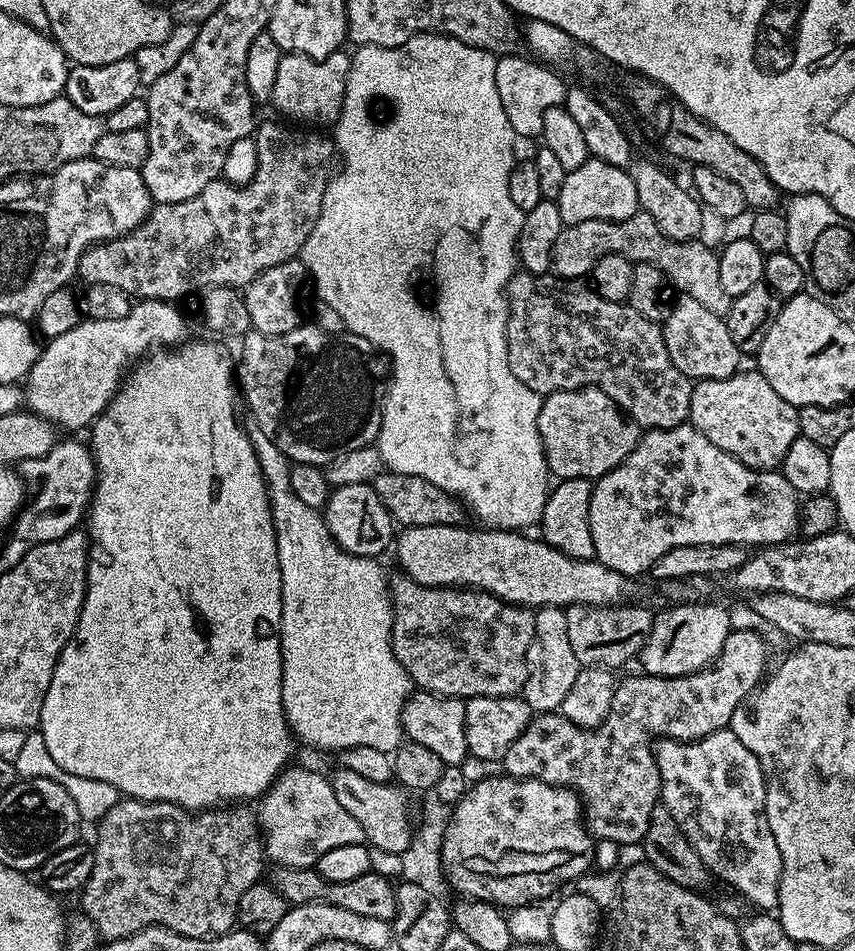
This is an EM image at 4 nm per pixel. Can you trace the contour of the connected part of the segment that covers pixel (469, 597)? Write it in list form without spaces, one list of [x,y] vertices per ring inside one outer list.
[[[400,574],[397,577],[397,580],[393,579],[390,584],[392,593],[392,649],[398,662],[402,662],[406,674],[410,674],[412,683],[417,689],[432,692],[435,696],[459,696],[461,698],[469,696],[515,696],[523,693],[524,683],[528,677],[528,651],[534,638],[536,613],[533,609],[525,608],[519,604],[507,604],[506,601],[499,600],[497,596],[492,596],[488,592],[458,588],[427,588],[411,580],[409,576]]]

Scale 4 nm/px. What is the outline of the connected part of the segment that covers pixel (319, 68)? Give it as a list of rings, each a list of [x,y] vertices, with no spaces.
[[[344,50],[330,54],[325,60],[315,60],[297,52],[284,54],[275,75],[271,107],[276,107],[281,117],[304,126],[335,125],[342,110],[346,78],[351,68],[349,53]]]

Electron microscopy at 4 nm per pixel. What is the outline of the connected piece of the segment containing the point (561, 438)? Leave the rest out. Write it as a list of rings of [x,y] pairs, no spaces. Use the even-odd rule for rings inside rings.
[[[597,388],[551,392],[540,402],[538,434],[542,438],[549,473],[560,480],[582,478],[593,482],[605,476],[632,453],[642,429]]]

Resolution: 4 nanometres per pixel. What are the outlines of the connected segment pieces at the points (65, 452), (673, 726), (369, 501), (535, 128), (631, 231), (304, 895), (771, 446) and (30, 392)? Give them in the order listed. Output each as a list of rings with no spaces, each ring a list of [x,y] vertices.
[[[76,438],[68,439],[72,440],[61,439],[44,457],[38,457],[36,460],[24,460],[18,464],[20,479],[24,481],[25,485],[41,484],[41,486],[33,496],[31,493],[27,504],[21,507],[13,521],[12,531],[14,530],[14,538],[18,541],[17,553],[29,552],[36,544],[54,542],[66,534],[77,531],[87,517],[88,506],[92,503],[92,489],[96,486],[96,461],[92,459],[87,443],[79,444]]]
[[[739,628],[729,632],[718,658],[707,668],[694,674],[639,674],[640,676],[621,679],[614,690],[608,716],[597,728],[579,728],[560,715],[559,711],[533,715],[514,746],[506,750],[502,761],[503,771],[520,780],[541,780],[557,788],[572,789],[580,797],[584,823],[597,841],[609,840],[621,846],[639,845],[646,834],[646,826],[650,826],[650,814],[654,814],[654,810],[661,803],[660,775],[656,765],[654,741],[657,738],[701,740],[703,736],[725,731],[737,719],[745,701],[765,679],[764,667],[768,664],[768,648],[764,645],[763,638],[752,628]]]
[[[367,483],[333,487],[322,513],[332,540],[343,552],[349,552],[352,556],[380,558],[383,557],[382,554],[387,548],[389,551],[393,547],[392,515],[386,510],[386,506],[382,506],[378,494]]]
[[[509,54],[497,59],[494,82],[498,86],[498,98],[502,98],[502,110],[506,110],[506,118],[510,118],[510,126],[515,130],[517,137],[536,138],[540,136],[542,118],[546,118],[546,110],[563,105],[566,83],[564,84],[558,73],[548,69],[551,67],[547,63],[520,55]]]
[[[635,212],[625,220],[595,220],[567,225],[554,242],[551,271],[566,280],[580,280],[587,277],[598,258],[606,254],[622,254],[636,264],[658,266],[677,293],[702,302],[702,306],[714,310],[714,314],[727,317],[732,298],[722,290],[719,255],[709,245],[701,244],[699,239],[672,240],[658,230],[658,222],[645,212]]]
[[[279,866],[273,867],[271,869],[272,877],[270,877],[270,883],[272,885],[272,888],[274,890],[278,890],[278,894],[282,894],[282,898],[286,901],[288,901],[289,905],[295,906],[298,904],[309,904],[310,902],[318,902],[321,900],[322,902],[326,902],[327,904],[333,904],[334,906],[342,906],[345,910],[350,910],[354,914],[362,914],[362,918],[378,918],[379,920],[386,920],[391,922],[391,920],[394,918],[394,914],[396,913],[396,890],[393,884],[393,881],[388,881],[386,877],[383,876],[382,873],[377,872],[377,870],[371,870],[369,872],[366,872],[362,874],[361,877],[353,878],[349,880],[348,882],[334,882],[331,884],[330,881],[326,881],[319,875],[319,873],[316,872],[315,868],[281,868]]]
[[[741,370],[721,380],[695,381],[688,420],[693,428],[706,434],[718,450],[726,450],[726,454],[738,458],[738,462],[757,470],[779,469],[786,450],[790,450],[790,442],[800,435],[796,405],[777,394],[759,370]]]
[[[140,300],[133,303],[124,319],[83,319],[74,329],[60,334],[45,343],[39,351],[34,366],[28,372],[22,384],[22,400],[27,411],[46,419],[57,429],[69,428],[69,433],[76,434],[79,428],[87,429],[97,416],[104,413],[105,406],[116,397],[122,387],[126,369],[131,367],[152,349],[156,340],[166,346],[174,346],[185,341],[188,326],[177,305],[162,300]]]

